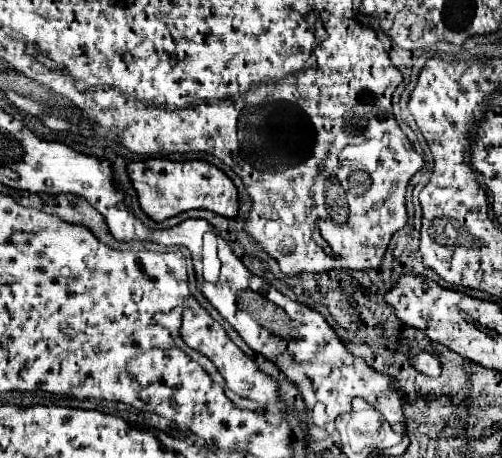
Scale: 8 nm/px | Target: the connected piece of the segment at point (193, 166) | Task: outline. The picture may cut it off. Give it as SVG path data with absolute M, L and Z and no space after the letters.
M148 159L128 163L126 171L136 189L142 211L154 221L164 221L190 209L208 209L222 217L236 217L238 213L238 191L234 183L218 167L206 161Z

